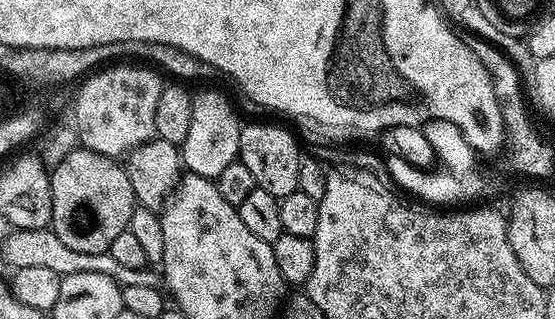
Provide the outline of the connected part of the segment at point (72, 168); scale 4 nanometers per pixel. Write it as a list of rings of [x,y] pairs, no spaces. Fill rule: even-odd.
[[[78,147],[54,166],[49,182],[53,204],[51,228],[63,243],[67,243],[67,247],[84,253],[107,253],[117,236],[128,230],[135,198],[124,164]]]

